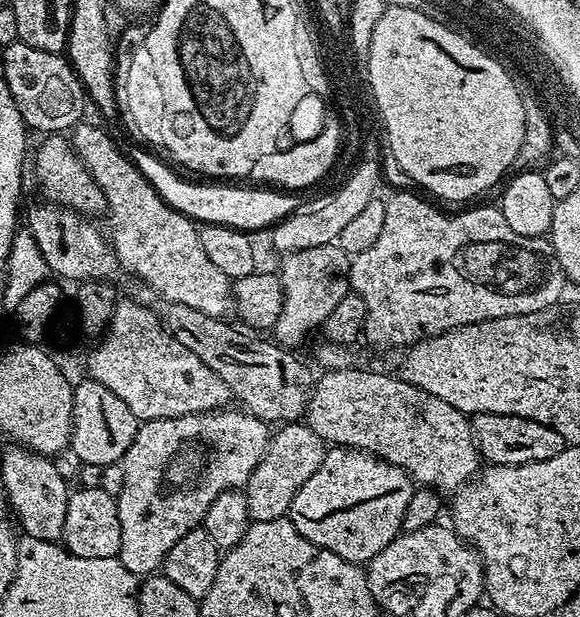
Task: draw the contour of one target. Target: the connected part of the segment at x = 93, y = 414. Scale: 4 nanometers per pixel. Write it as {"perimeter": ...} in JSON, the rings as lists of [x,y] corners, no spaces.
{"perimeter":[[[83,377],[80,383],[74,384],[74,388],[69,450],[77,453],[83,464],[97,465],[104,469],[110,468],[110,463],[118,464],[129,445],[133,445],[133,437],[137,437],[141,421],[133,409],[129,409],[129,405],[125,405],[125,401],[113,393],[113,389],[101,385],[95,379]]]}

